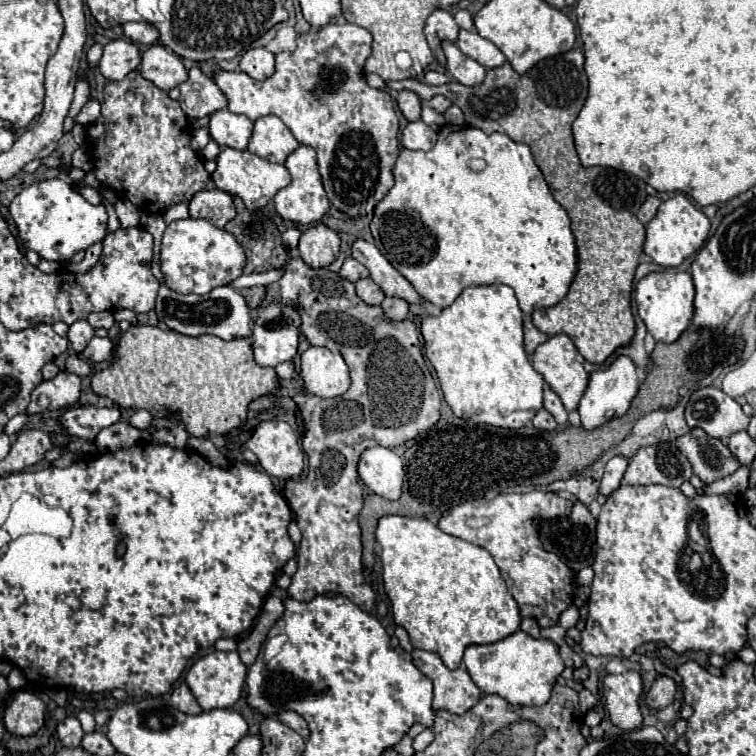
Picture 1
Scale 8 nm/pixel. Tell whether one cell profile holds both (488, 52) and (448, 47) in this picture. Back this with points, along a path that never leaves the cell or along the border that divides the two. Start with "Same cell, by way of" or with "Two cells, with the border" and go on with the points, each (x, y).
Two cells, with the border (455, 42), (458, 49), (464, 55), (468, 55), (474, 61), (481, 63), (487, 70)

